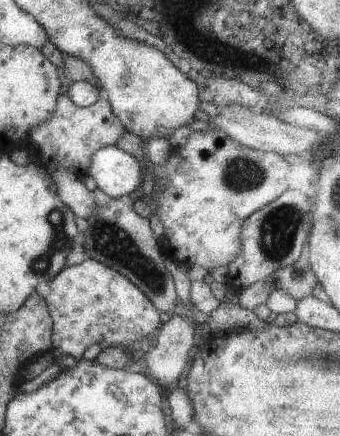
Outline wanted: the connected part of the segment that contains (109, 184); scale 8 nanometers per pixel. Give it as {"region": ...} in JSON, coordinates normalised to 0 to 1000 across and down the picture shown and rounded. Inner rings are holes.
{"region":[[[324,333],[265,358],[265,381],[250,399],[265,399],[285,431],[321,452],[400,450],[424,390],[388,356]]]}

